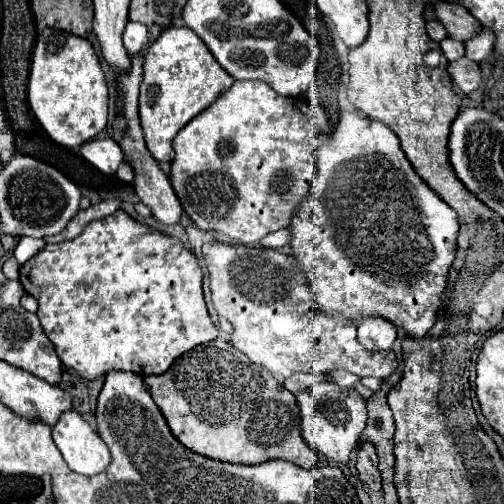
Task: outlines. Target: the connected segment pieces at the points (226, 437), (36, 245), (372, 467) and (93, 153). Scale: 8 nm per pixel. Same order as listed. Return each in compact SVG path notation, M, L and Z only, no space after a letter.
M222 338L192 348L190 352L182 354L164 374L146 376L144 382L176 440L196 454L220 462L250 466L268 460L288 460L308 470L316 466L316 452L308 448L308 442L300 432L300 410L294 394L282 386L278 388L276 378L264 366L250 362L240 350Z
M20 238L18 244L16 244L16 250L14 250L14 258L24 264L28 262L34 254L38 254L42 248L46 246L44 240L34 240L34 238Z
M362 442L360 450L358 450L358 462L356 468L360 472L360 480L370 488L370 490L382 490L382 478L380 478L380 470L378 470L378 456L374 450L372 442Z
M112 138L84 142L80 146L80 154L102 174L116 174L116 168L122 164L122 150Z

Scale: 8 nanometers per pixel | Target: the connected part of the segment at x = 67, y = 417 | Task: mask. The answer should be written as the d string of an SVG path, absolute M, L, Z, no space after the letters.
M68 410L58 420L58 424L52 428L52 438L72 472L82 476L96 476L112 462L104 440L74 410Z

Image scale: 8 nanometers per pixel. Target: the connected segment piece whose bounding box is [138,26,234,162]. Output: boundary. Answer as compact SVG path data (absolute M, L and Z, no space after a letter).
M188 26L164 28L148 46L142 68L138 112L146 148L156 162L172 162L172 138L194 116L206 110L222 92L226 92L234 84L234 78L226 74L226 70L210 54L208 46Z

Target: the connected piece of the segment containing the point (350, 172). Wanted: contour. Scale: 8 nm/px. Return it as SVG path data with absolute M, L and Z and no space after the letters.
M344 112L340 116L338 126L330 134L328 144L322 144L316 150L314 158L316 158L316 178L310 186L306 200L300 204L300 208L292 216L288 230L290 230L292 256L296 258L298 266L304 270L304 274L308 278L308 286L312 290L316 308L320 312L324 312L326 316L348 322L352 326L360 326L360 322L366 320L368 316L382 316L384 320L392 322L396 328L402 328L406 338L424 338L430 332L430 328L436 324L438 308L442 302L442 292L446 290L448 272L450 272L450 266L456 256L456 238L458 238L458 228L460 228L456 212L436 192L432 192L432 188L428 188L428 184L424 184L424 180L420 180L420 176L412 168L410 160L404 156L404 150L400 148L398 136L384 122L376 122L364 114Z

